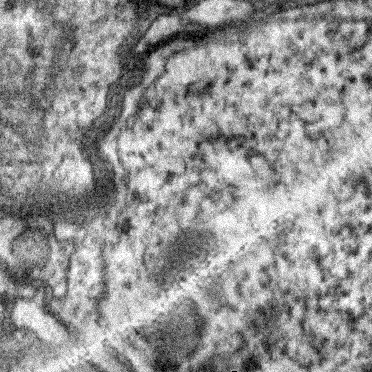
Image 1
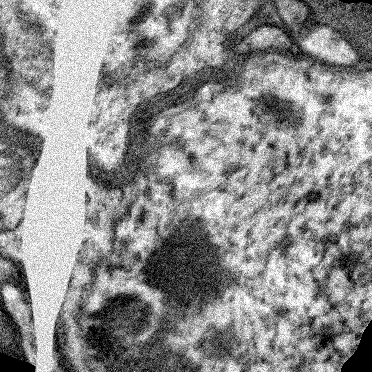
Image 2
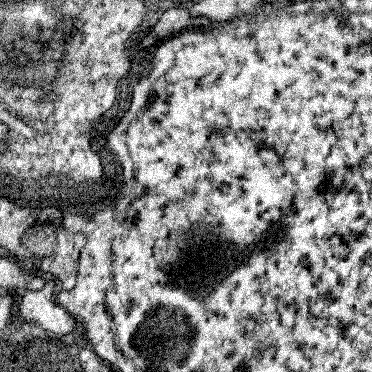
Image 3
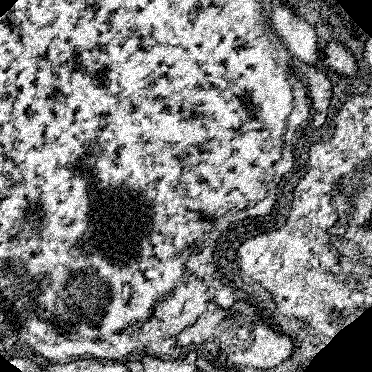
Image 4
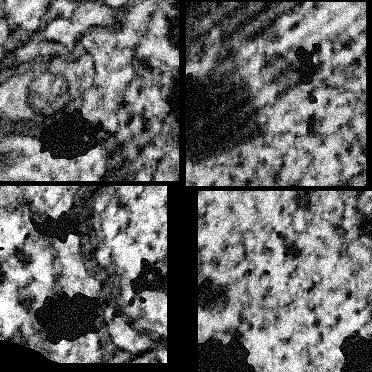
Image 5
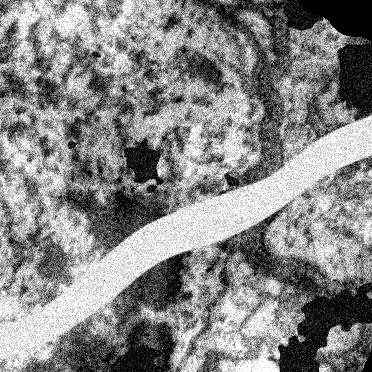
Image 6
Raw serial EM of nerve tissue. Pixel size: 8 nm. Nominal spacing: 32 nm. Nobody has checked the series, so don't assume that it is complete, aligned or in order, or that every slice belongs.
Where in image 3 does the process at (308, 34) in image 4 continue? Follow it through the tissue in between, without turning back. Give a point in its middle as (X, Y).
(218, 6)

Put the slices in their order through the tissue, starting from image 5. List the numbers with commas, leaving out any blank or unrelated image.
5, 2, 6, 4, 1, 3

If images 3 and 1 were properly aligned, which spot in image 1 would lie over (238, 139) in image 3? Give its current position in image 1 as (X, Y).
(228, 146)

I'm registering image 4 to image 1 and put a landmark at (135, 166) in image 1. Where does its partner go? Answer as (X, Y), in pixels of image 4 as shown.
(232, 200)

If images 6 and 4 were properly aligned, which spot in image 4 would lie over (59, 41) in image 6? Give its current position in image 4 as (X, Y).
(132, 31)

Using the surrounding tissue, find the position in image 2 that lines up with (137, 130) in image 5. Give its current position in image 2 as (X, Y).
(138, 207)

